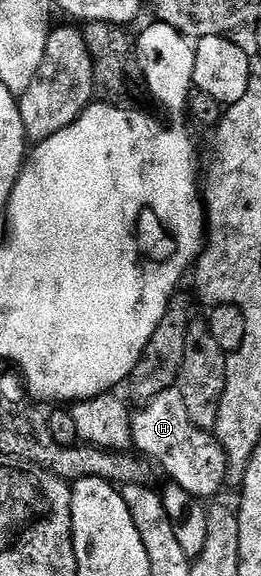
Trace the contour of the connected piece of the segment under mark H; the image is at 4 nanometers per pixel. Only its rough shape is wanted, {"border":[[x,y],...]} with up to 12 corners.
{"border":[[177,386],[133,412],[133,446],[207,501],[226,454]]}

